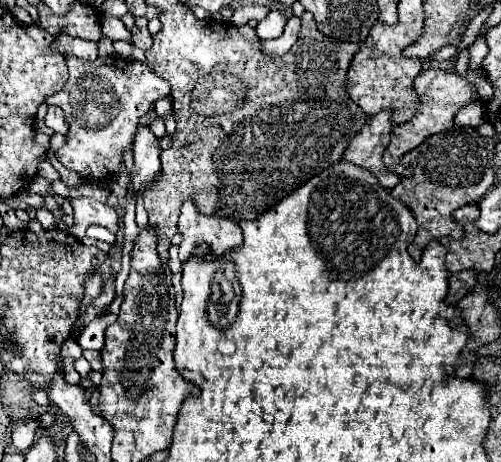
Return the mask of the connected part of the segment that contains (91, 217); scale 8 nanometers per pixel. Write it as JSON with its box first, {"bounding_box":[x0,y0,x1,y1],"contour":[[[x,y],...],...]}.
{"bounding_box":[69,199,119,239],"contour":[[[71,199],[71,205],[75,221],[73,227],[69,227],[69,233],[77,239],[85,237],[85,229],[89,225],[103,225],[111,233],[119,231],[119,215],[107,203],[99,203],[95,199]]]}

